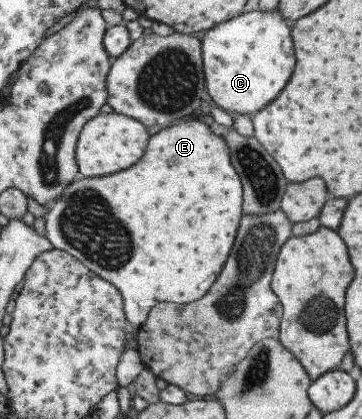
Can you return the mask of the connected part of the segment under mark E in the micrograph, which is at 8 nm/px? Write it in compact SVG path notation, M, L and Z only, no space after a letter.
M187 119L179 121L175 125L169 125L161 128L161 131L154 132L148 136L145 151L139 159L138 163L134 163L131 167L118 171L111 175L95 178L83 178L71 182L65 191L61 193L59 199L55 199L49 207L48 212L44 215L45 237L53 248L63 251L67 255L77 259L81 265L84 265L91 273L101 277L117 288L121 299L123 300L123 313L130 327L138 329L141 323L145 323L149 309L155 303L161 301L171 301L171 303L191 303L195 299L199 299L201 295L205 295L205 291L209 291L211 283L215 281L215 277L219 275L229 251L231 251L231 243L235 239L237 227L241 219L242 205L242 187L237 172L233 169L229 159L229 149L223 141L221 135L212 133L206 124L196 119Z

